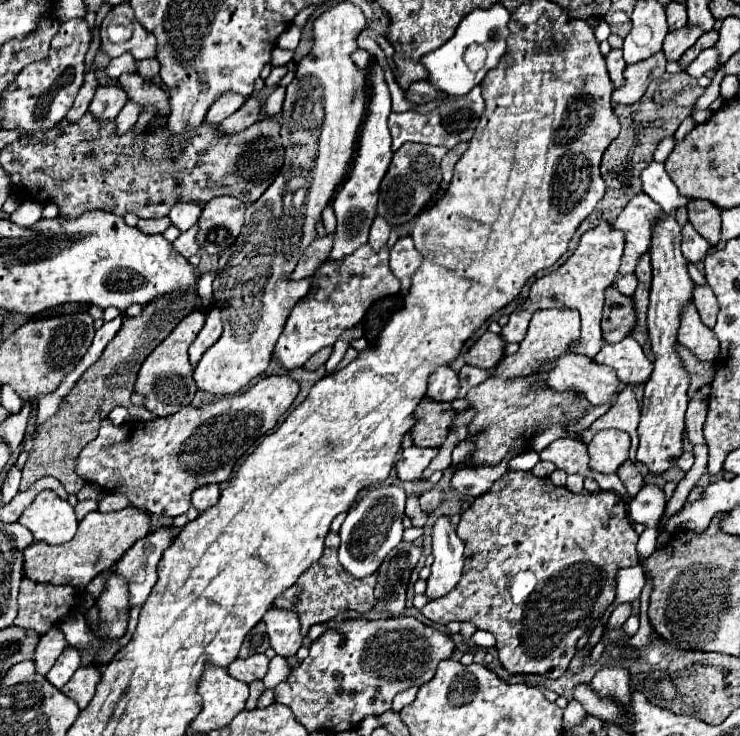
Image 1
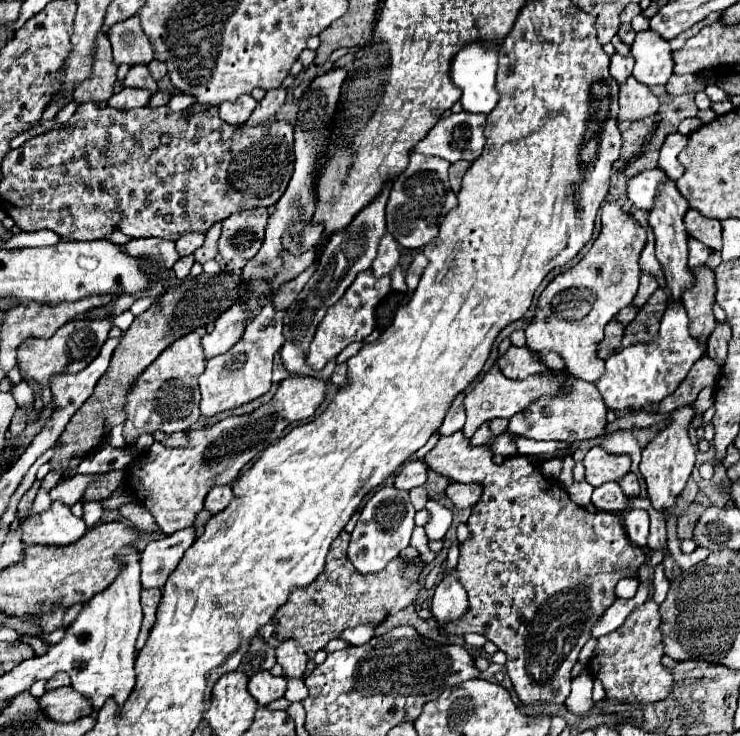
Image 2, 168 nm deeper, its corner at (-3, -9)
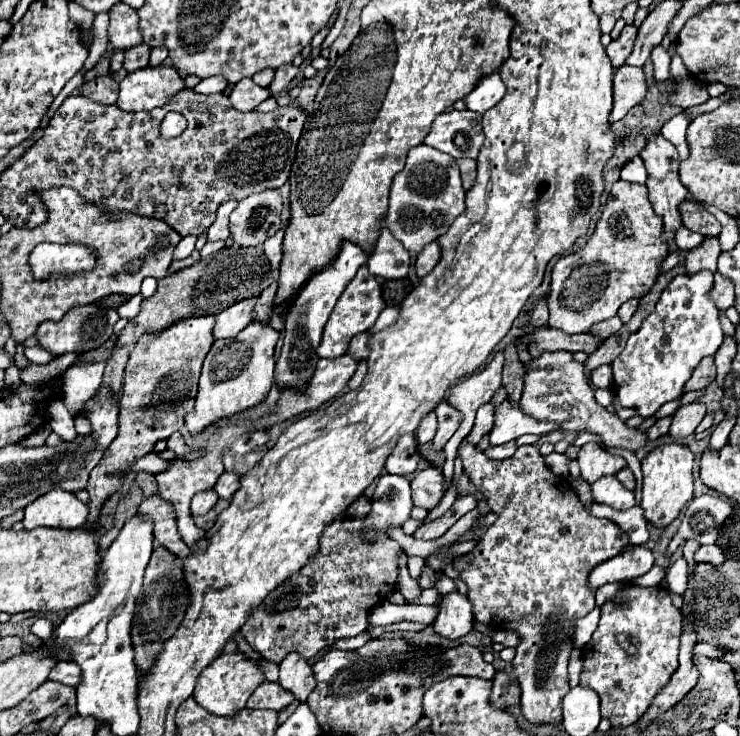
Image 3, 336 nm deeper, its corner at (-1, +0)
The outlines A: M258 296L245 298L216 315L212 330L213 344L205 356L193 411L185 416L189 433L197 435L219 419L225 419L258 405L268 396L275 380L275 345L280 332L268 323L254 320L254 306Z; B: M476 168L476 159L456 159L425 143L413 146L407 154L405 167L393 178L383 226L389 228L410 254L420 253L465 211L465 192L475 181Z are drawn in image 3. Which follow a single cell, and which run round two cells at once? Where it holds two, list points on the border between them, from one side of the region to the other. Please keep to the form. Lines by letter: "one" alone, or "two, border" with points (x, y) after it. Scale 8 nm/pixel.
A: two, border (254, 321), (248, 323), (232, 337), (214, 339)
B: two, border (456, 159), (455, 162), (460, 181), (465, 191)

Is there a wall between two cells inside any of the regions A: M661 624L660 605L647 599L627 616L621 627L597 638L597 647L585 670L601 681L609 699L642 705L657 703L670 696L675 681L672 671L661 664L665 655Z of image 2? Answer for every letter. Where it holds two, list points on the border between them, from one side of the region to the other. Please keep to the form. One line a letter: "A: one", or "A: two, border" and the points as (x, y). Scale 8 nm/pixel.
A: one

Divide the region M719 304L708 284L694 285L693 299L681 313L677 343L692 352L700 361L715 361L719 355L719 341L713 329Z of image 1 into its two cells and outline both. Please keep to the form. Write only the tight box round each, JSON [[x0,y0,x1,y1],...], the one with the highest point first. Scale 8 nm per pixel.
[[691,284,719,329],[677,301,719,361]]

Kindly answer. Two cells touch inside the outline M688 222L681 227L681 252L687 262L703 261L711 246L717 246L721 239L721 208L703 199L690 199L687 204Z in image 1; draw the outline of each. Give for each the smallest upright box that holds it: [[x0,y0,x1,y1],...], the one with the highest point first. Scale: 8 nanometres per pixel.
[[687,199,721,246],[681,222,710,265]]

